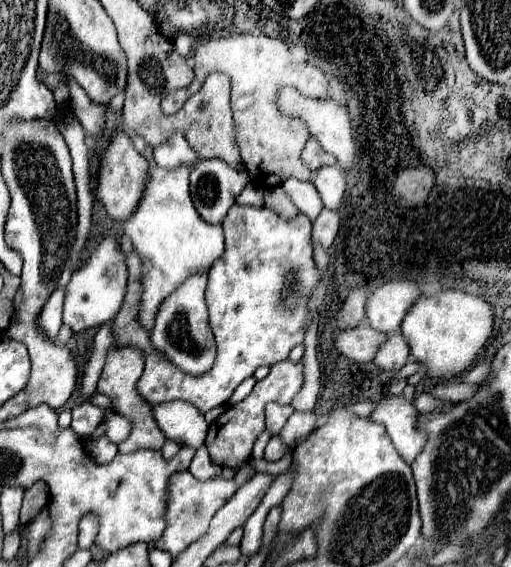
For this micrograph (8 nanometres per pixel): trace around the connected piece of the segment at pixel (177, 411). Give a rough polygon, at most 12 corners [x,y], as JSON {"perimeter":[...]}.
{"perimeter":[[184,401],[152,405],[168,439],[200,449],[204,415]]}

